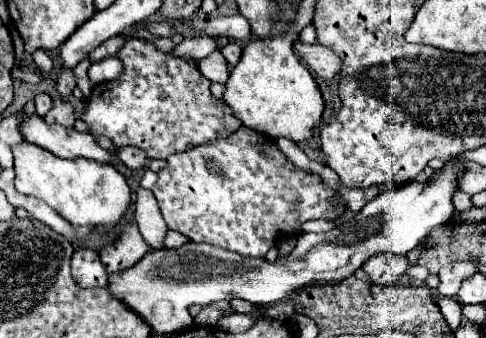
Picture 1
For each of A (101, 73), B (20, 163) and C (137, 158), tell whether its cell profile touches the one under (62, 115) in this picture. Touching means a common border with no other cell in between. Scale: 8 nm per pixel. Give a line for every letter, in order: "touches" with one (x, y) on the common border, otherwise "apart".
A: apart
B: apart
C: apart

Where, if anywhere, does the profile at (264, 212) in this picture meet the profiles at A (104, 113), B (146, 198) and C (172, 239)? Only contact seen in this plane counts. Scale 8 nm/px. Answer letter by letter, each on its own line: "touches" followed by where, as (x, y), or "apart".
A: touches (204, 143)
B: touches (159, 209)
C: touches (179, 233)

